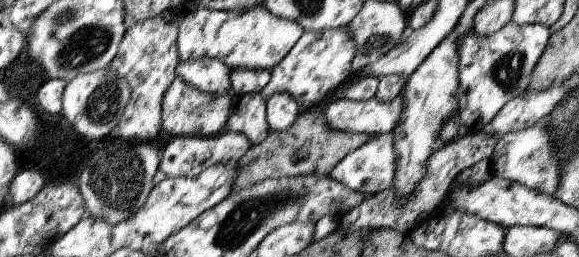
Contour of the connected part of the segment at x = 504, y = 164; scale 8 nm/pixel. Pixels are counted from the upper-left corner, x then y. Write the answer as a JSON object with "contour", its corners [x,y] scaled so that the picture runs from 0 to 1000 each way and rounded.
{"contour":[[[924,479],[907,506],[879,514],[858,553],[855,588],[846,611],[848,669],[858,689],[872,693],[877,704],[896,708],[917,739],[927,739],[934,755],[957,763],[965,739],[969,700],[969,646],[962,615],[962,576],[952,553],[952,514],[938,482]]]}

